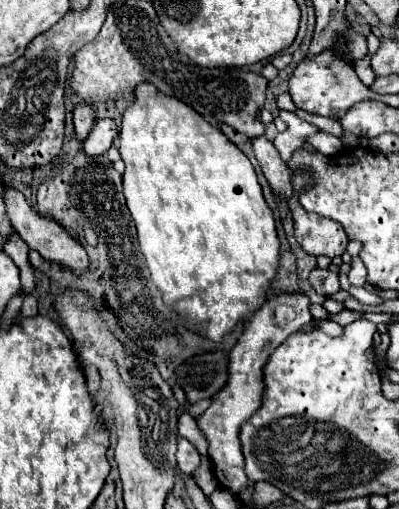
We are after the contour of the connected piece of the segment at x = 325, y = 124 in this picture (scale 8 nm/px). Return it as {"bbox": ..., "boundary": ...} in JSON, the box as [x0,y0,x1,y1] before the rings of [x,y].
{"bbox":[295,110,343,138],"boundary":[[[297,110],[295,114],[297,114],[299,118],[305,118],[309,124],[315,124],[315,126],[317,126],[319,130],[323,130],[323,132],[329,132],[329,134],[333,134],[333,136],[337,136],[337,138],[341,138],[341,136],[343,136],[343,128],[341,128],[340,123],[335,119],[313,116],[313,114],[303,112],[303,110]]]}

